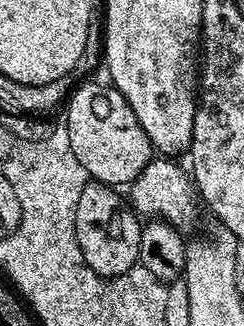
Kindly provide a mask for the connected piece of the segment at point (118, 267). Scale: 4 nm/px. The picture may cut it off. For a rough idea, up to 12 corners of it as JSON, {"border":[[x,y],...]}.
{"border":[[111,184],[79,189],[78,246],[99,276],[137,267],[142,220]]}

